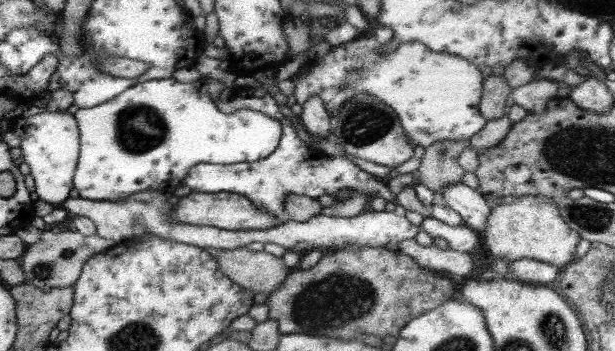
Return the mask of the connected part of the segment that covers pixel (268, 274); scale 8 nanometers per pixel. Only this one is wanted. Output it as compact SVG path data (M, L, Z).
M247 247L220 250L215 261L219 271L255 295L271 295L291 272L281 258L270 255L265 250L247 250Z

